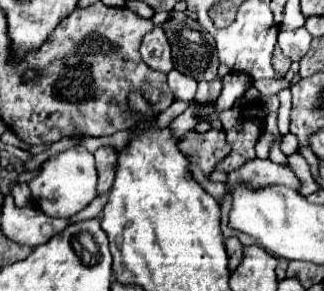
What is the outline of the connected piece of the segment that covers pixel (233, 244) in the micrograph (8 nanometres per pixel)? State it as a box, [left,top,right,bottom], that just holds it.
[224,236,242,272]

